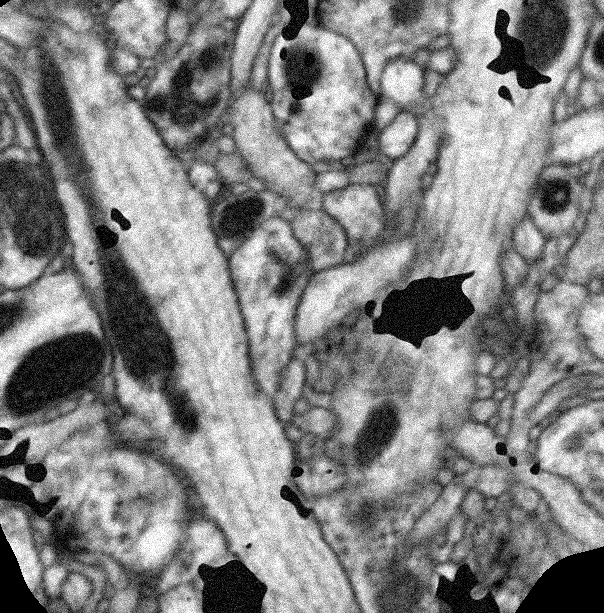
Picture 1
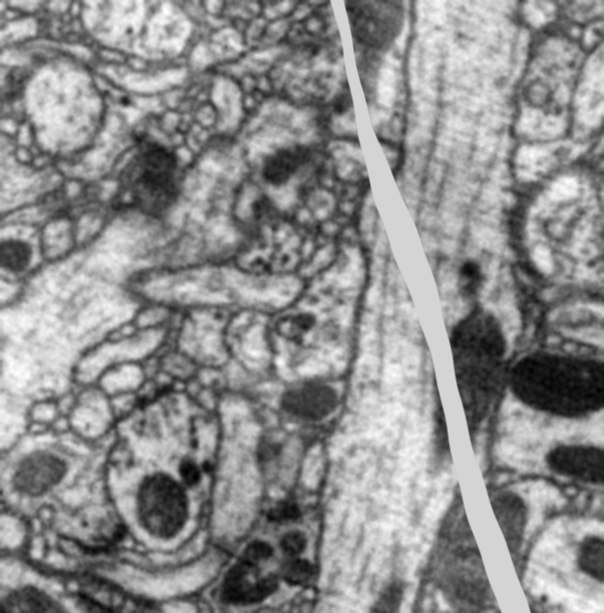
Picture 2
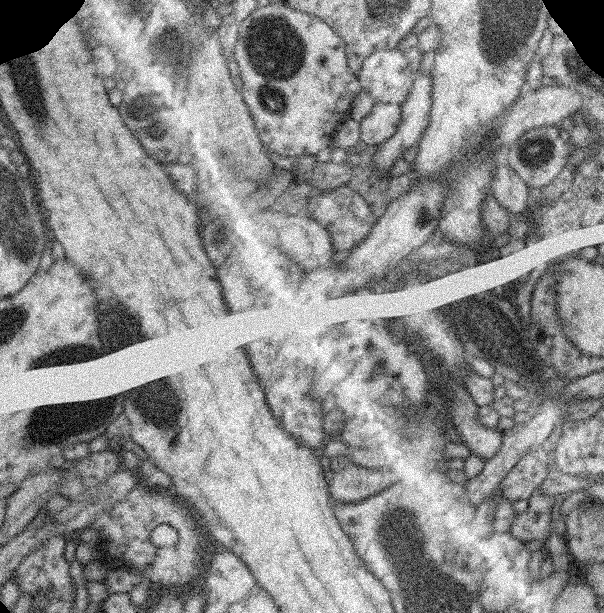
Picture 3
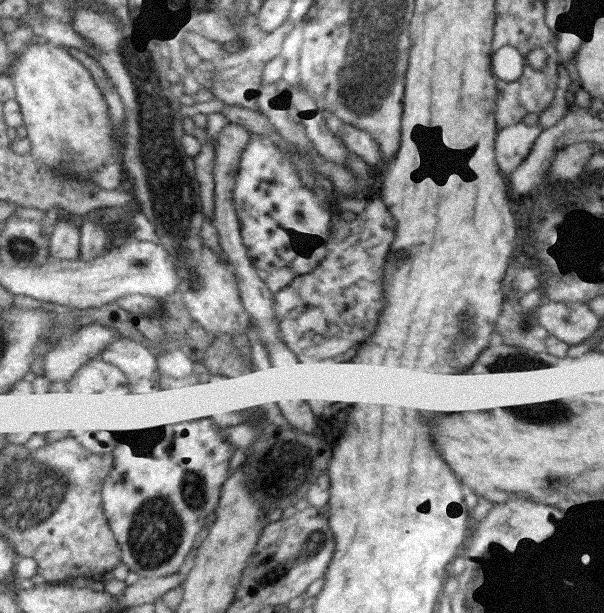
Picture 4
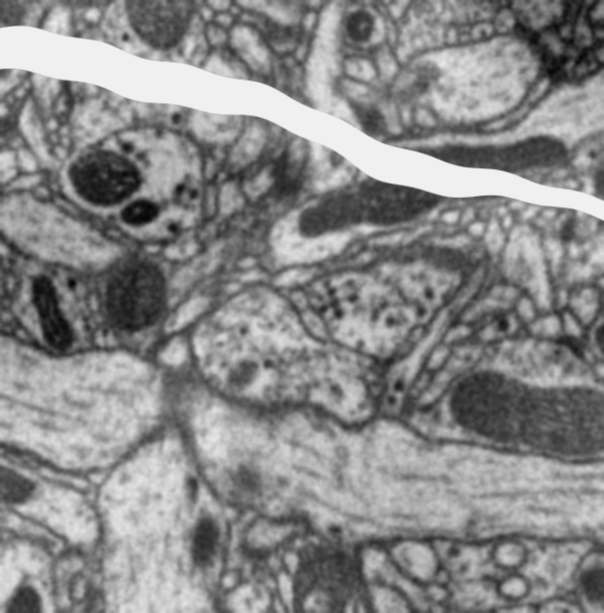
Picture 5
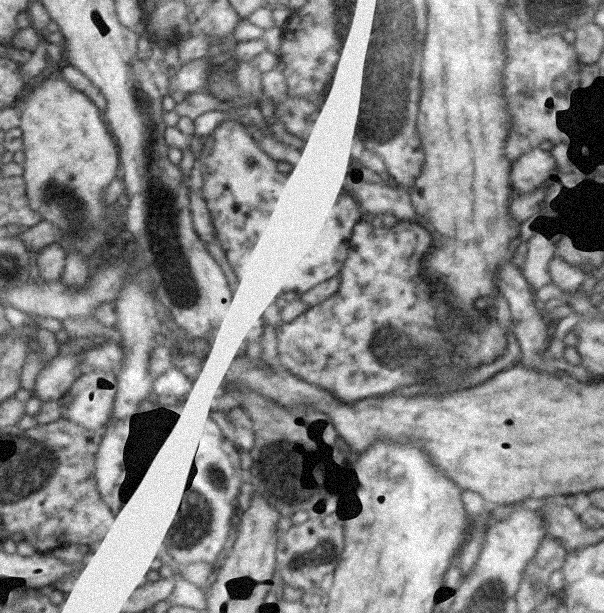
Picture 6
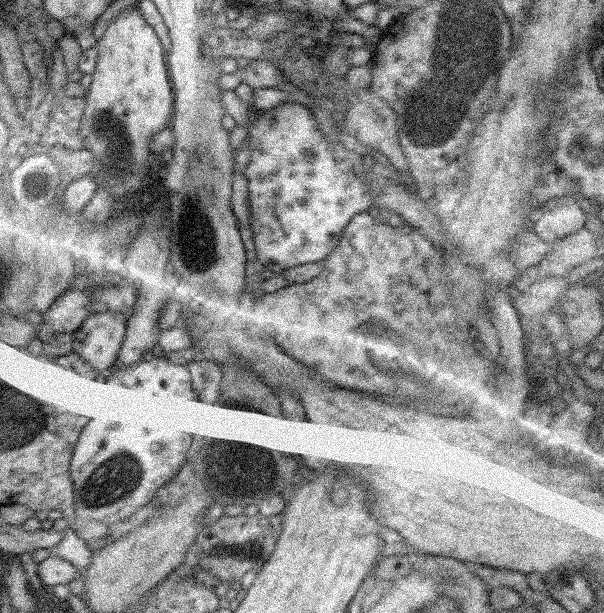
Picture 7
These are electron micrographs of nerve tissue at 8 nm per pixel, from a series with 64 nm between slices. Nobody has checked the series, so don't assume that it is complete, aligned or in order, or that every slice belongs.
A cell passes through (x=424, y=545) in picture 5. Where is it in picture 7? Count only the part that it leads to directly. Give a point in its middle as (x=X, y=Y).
(x=568, y=220)

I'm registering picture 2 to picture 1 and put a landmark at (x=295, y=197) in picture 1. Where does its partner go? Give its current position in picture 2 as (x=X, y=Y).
(x=248, y=383)

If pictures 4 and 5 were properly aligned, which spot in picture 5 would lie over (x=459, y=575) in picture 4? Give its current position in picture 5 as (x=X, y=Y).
(x=22, y=463)

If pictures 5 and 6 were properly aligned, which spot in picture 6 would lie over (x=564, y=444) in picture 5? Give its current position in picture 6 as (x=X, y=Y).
(x=405, y=33)

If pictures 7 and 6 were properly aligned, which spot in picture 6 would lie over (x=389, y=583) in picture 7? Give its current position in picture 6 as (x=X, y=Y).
(x=483, y=545)

